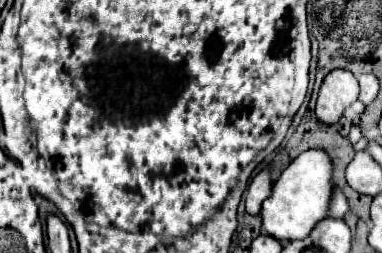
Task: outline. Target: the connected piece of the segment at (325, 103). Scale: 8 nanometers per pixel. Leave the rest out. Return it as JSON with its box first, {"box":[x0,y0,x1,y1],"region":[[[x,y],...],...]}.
{"box":[317,69,359,125],"region":[[[333,69],[323,79],[317,97],[317,119],[325,125],[333,125],[339,121],[343,111],[357,99],[359,85],[351,71],[347,69]]]}

